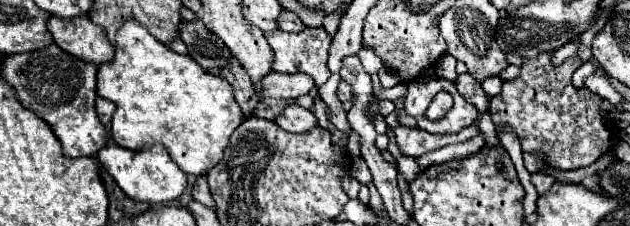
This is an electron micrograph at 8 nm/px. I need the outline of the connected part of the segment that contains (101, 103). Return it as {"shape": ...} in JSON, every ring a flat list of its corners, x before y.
{"shape":[[96,98,96,112,98,112,100,122,102,122,106,128,110,128,110,116,114,114,114,110,116,110,116,106,112,106,112,102,108,102,108,100,104,100,104,98]]}

